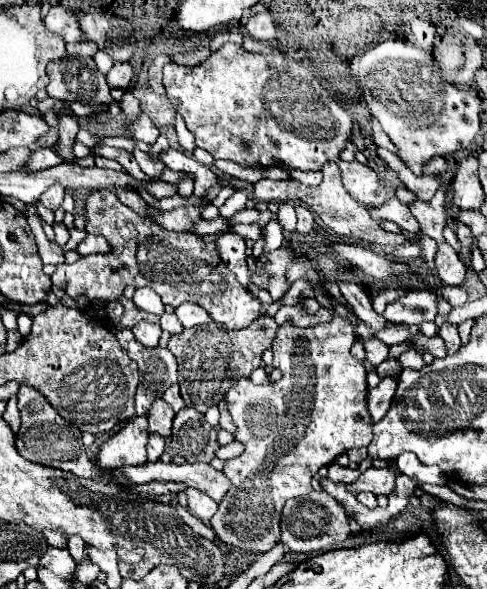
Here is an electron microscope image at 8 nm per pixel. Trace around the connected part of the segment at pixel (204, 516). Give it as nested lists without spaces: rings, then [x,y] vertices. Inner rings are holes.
[[[187,489],[187,497],[189,497],[189,511],[199,517],[201,521],[209,521],[215,511],[217,511],[217,503],[205,495],[203,491],[199,489]]]

